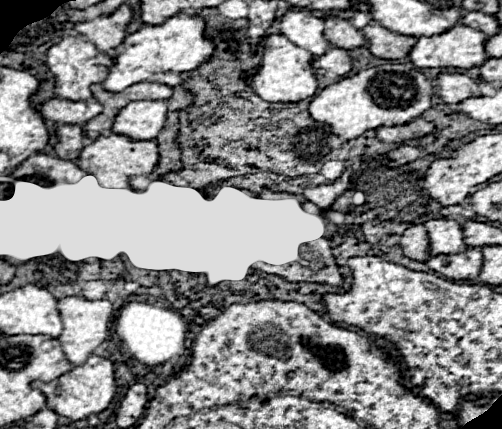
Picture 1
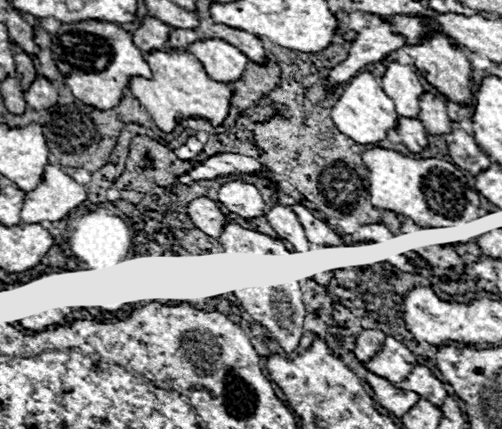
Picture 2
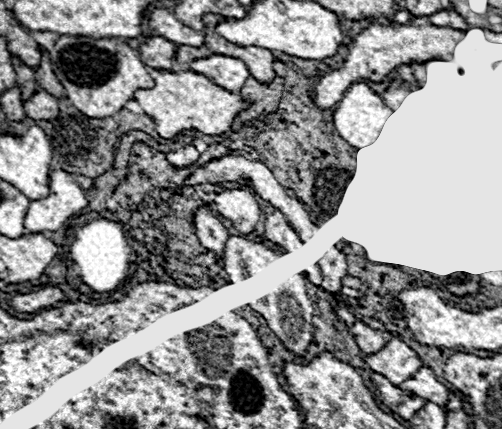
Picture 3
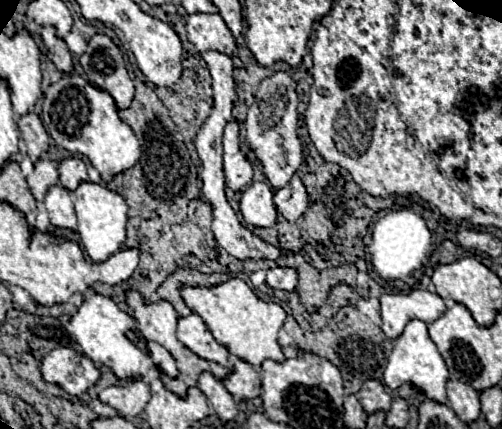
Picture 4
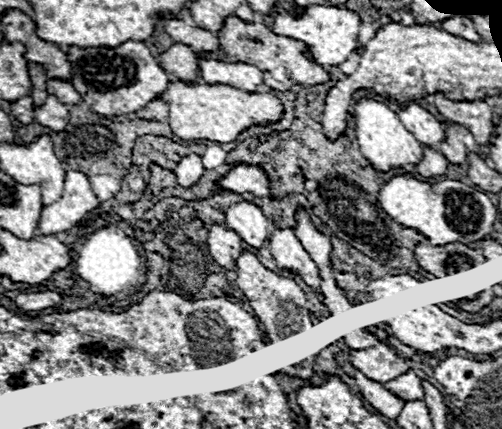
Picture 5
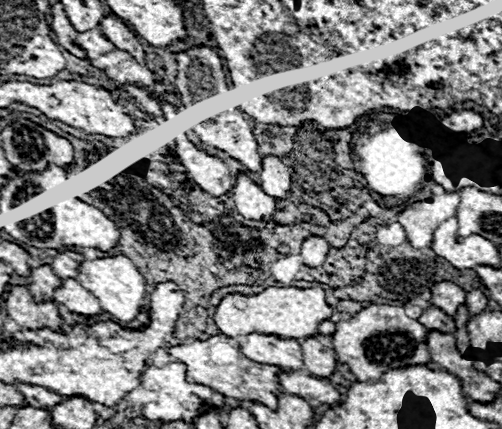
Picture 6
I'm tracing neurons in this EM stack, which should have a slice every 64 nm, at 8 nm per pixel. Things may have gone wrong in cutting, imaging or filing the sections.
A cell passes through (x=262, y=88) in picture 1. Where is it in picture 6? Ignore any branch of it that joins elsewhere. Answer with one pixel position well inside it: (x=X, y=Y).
(x=116, y=283)

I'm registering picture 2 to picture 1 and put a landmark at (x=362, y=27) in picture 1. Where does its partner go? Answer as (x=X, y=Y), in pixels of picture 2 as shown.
(x=448, y=112)

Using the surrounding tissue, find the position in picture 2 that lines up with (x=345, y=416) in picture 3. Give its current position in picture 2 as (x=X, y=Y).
(x=338, y=419)

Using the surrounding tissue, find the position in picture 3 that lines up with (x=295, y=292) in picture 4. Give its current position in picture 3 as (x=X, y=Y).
(x=165, y=158)

